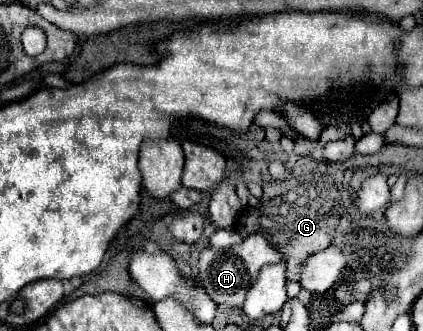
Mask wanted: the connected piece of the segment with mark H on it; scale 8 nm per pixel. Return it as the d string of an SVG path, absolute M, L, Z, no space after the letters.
M252 234L248 238L244 238L240 244L234 244L226 250L216 250L212 246L206 246L200 252L200 284L204 286L204 290L208 292L208 296L216 302L216 304L226 304L232 308L240 308L244 302L246 292L250 290L252 282L256 280L256 274L262 266L266 264L274 264L280 262L284 256L272 248L268 244L266 238L262 238L262 234Z

